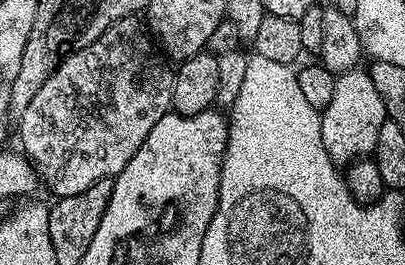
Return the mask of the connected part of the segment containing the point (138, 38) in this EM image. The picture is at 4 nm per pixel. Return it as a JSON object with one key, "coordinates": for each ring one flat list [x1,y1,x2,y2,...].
{"coordinates":[[131,16,116,20,116,24,92,40,88,48,80,48,68,55,56,72,44,80,44,88,32,96,24,116,16,124,16,130,22,137,21,153,30,159,41,185,47,186,55,199,76,196,100,180,117,178,124,164,136,156,156,120,172,110,174,70,165,64,143,23]]}

